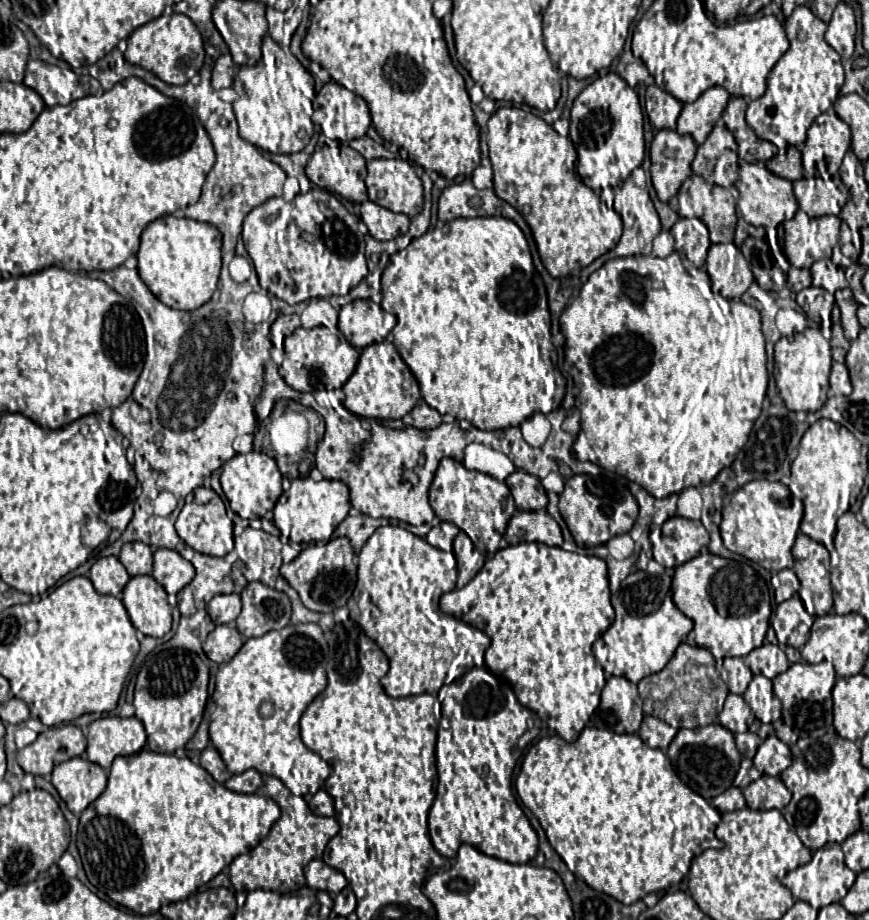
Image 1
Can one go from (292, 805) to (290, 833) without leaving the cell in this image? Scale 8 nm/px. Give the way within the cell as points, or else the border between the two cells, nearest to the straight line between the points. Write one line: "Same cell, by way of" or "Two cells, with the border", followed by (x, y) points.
Same cell, by way of (286, 820)

